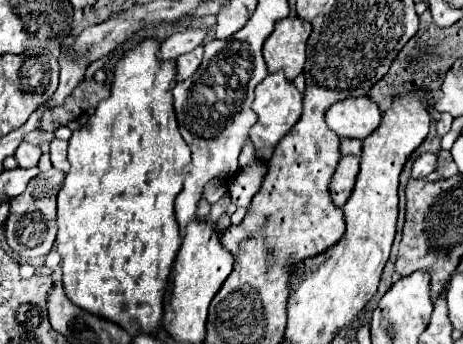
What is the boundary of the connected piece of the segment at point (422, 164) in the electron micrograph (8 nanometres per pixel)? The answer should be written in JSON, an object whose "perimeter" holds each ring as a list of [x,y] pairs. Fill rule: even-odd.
{"perimeter":[[[421,154],[413,166],[411,166],[411,178],[425,178],[429,172],[435,170],[435,164],[437,164],[437,156],[435,154]]]}

